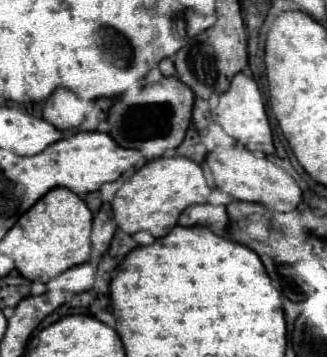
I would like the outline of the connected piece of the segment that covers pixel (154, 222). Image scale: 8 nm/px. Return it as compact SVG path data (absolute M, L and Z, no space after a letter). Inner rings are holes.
M162 156L152 162L146 162L142 168L128 174L122 188L116 192L112 200L114 218L118 226L128 234L148 230L154 238L162 238L168 234L170 228L176 226L178 216L186 206L208 202L210 192L212 188L198 162L186 156Z

